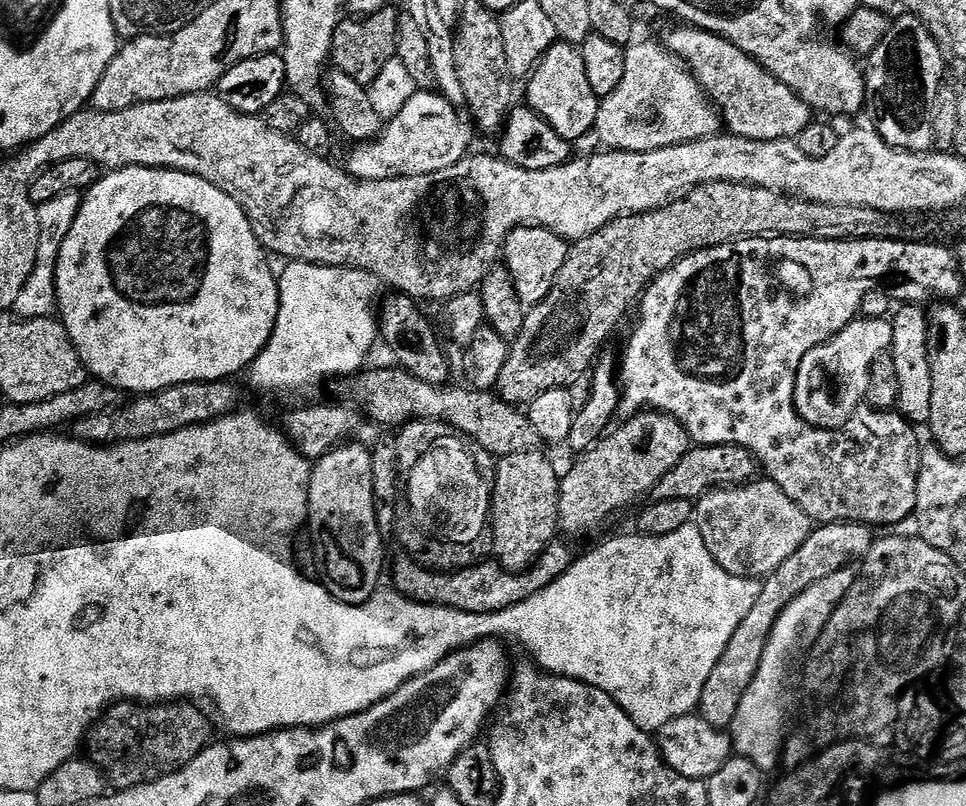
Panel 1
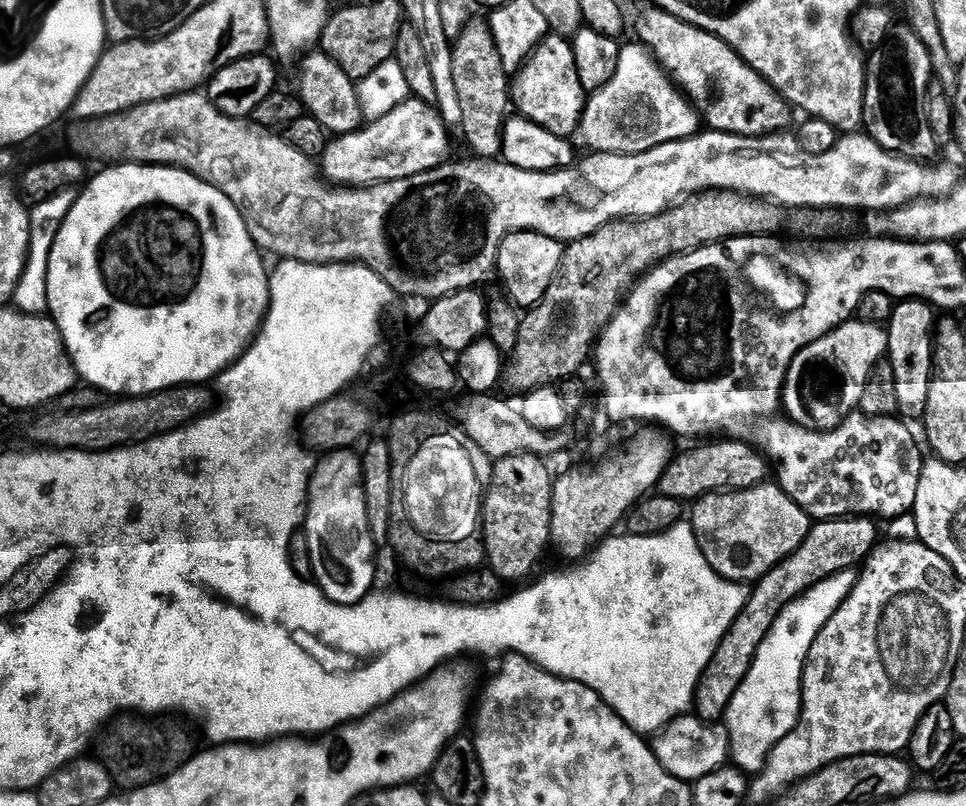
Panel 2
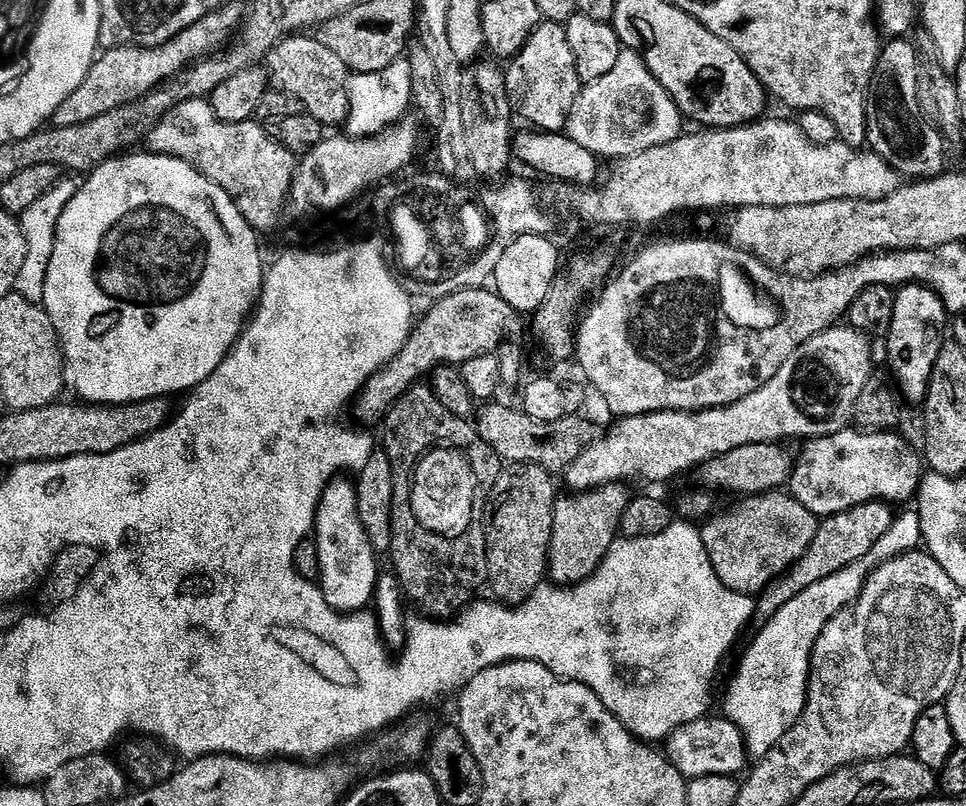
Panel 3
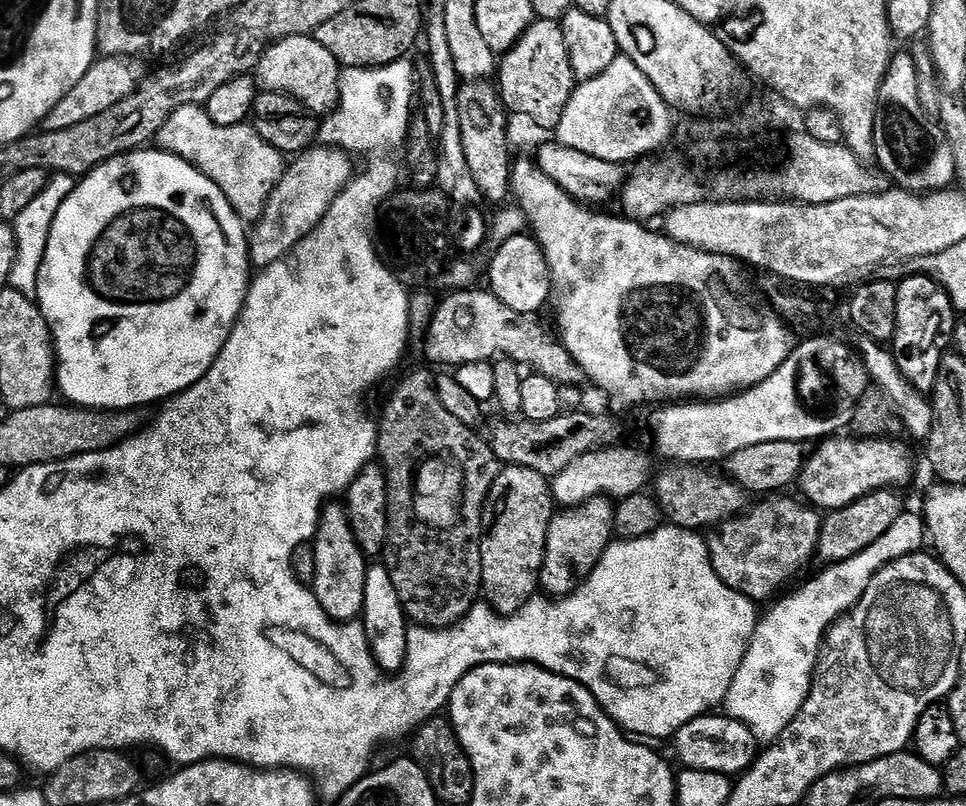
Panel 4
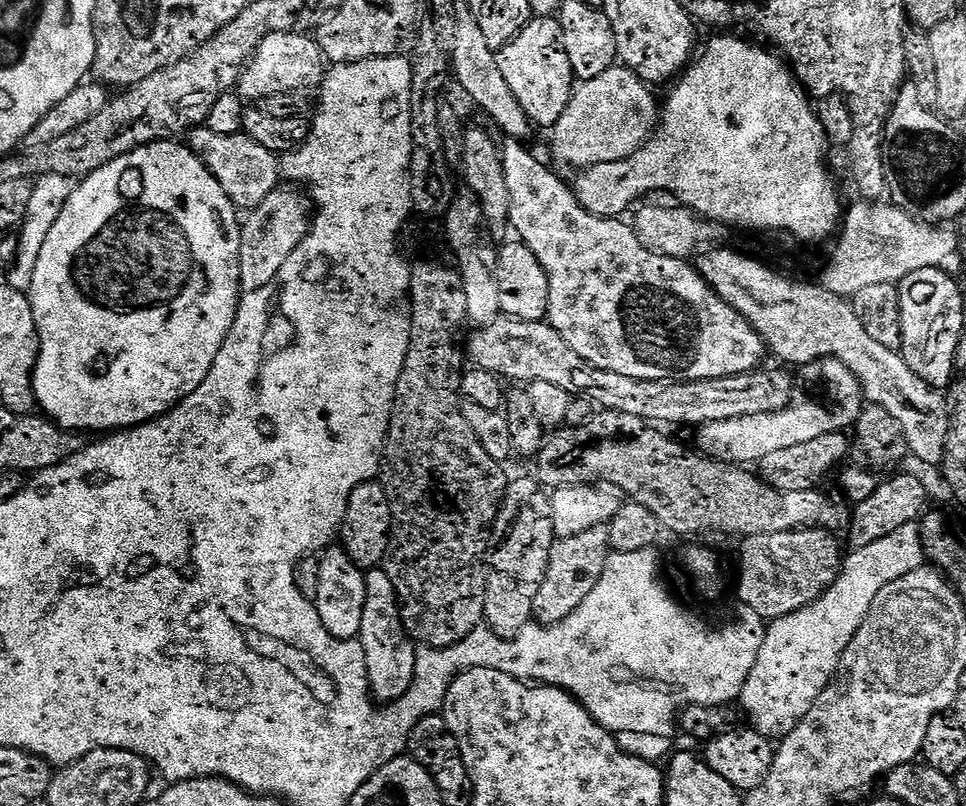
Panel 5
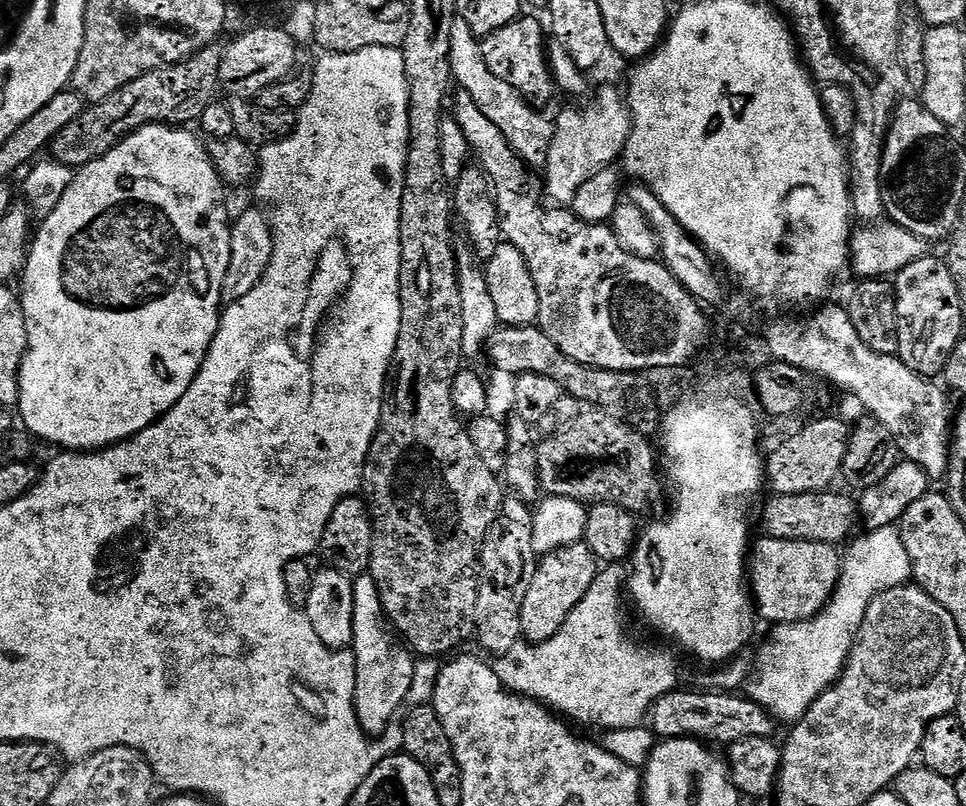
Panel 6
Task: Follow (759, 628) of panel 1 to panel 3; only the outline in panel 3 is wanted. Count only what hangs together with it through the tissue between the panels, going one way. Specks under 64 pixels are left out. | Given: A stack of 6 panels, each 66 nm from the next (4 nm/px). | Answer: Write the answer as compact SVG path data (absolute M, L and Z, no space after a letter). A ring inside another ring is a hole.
M885 501L863 503L862 506L852 507L838 515L825 517L815 534L814 542L804 552L802 558L784 575L775 578L759 595L754 606L755 621L759 621L760 624L767 623L779 609L793 601L798 594L802 594L803 590L809 589L822 580L828 580L838 570L865 557L874 548L874 543L886 534L895 517L893 507Z

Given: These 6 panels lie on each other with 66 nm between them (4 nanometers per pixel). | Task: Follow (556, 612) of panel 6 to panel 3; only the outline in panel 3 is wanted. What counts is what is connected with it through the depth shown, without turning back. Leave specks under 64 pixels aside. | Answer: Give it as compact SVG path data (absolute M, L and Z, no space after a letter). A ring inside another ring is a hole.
M623 483L607 484L601 488L577 491L561 495L553 514L553 532L548 552L547 575L556 586L581 584L598 570L603 558L600 552L608 552L621 535L620 523L630 499Z

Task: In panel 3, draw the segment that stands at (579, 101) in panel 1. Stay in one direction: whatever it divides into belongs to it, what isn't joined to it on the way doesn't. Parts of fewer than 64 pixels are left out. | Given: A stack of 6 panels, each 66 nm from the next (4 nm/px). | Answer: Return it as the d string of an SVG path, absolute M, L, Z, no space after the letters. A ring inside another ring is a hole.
M540 23L520 52L511 58L504 81L508 100L519 119L521 116L522 119L529 120L533 124L531 127L541 133L563 133L582 91L574 50L570 48L565 25Z

